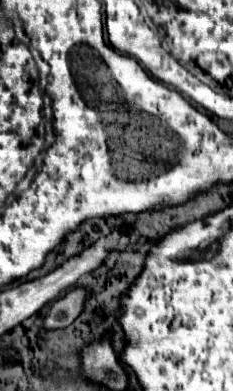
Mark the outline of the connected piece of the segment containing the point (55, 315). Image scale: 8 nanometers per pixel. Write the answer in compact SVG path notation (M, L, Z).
M75 288L65 298L55 300L51 310L49 310L49 316L43 320L43 326L49 330L69 326L79 316L79 312L83 308L85 294L87 294L85 288Z

